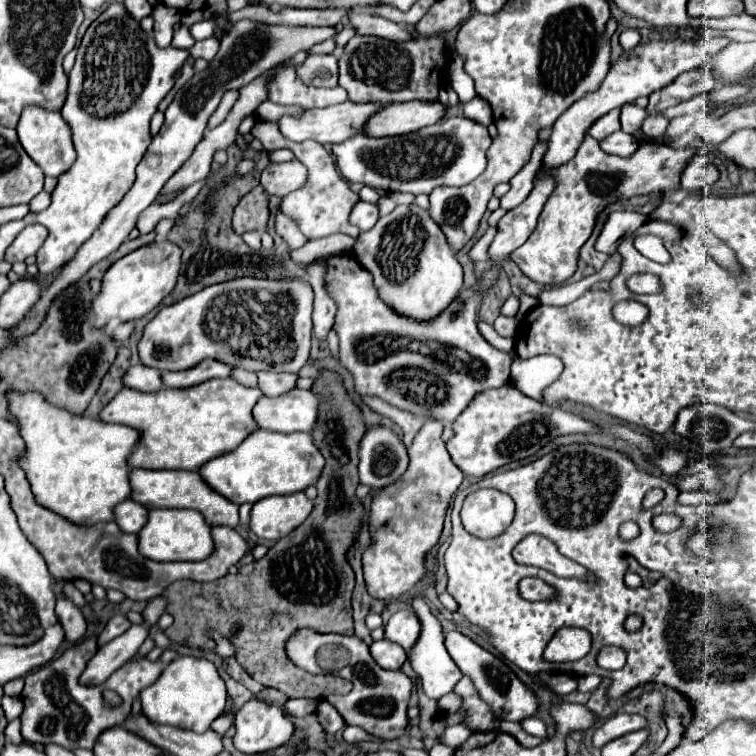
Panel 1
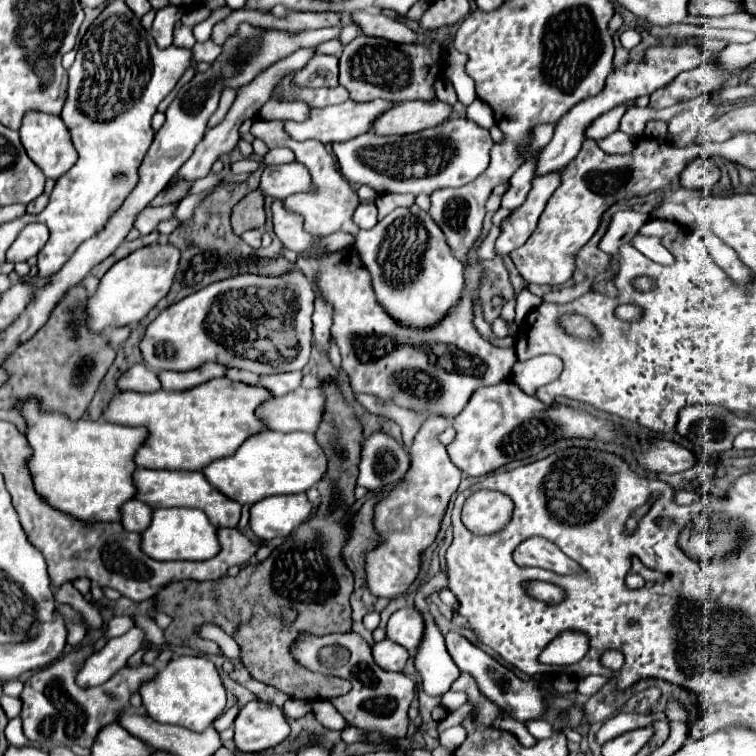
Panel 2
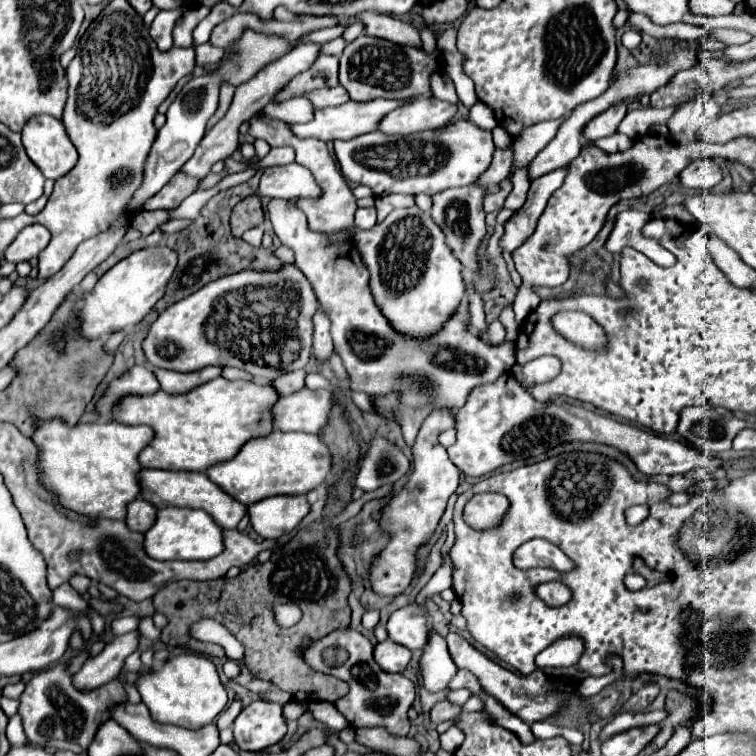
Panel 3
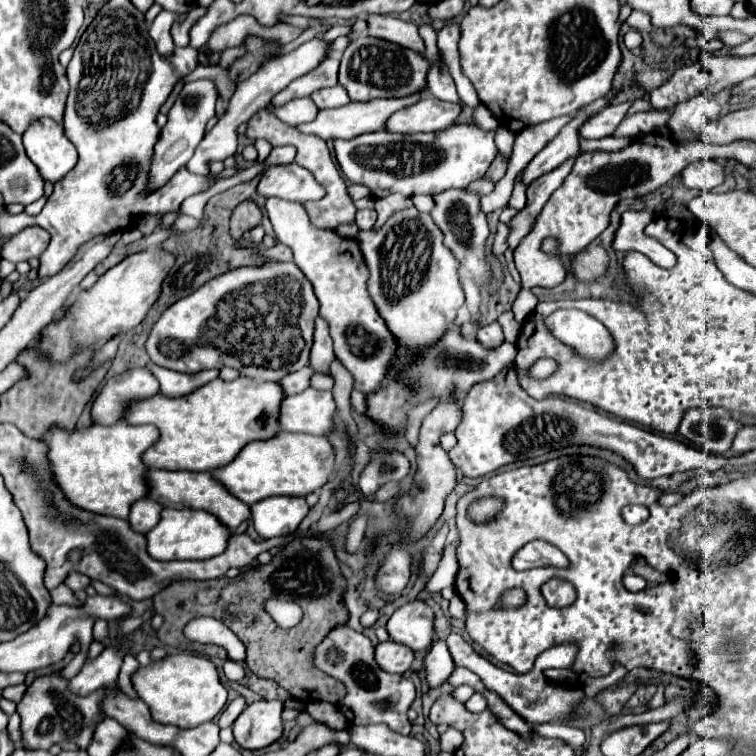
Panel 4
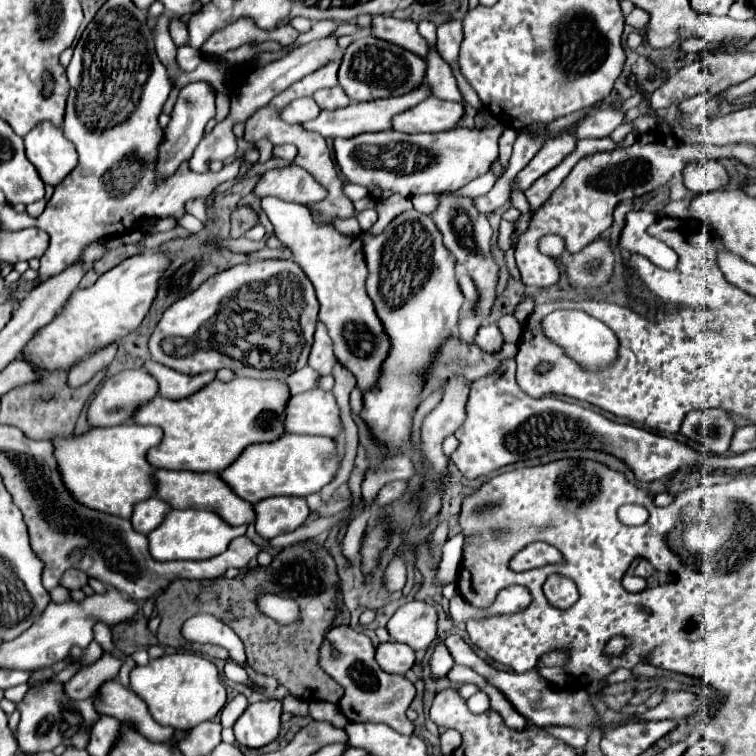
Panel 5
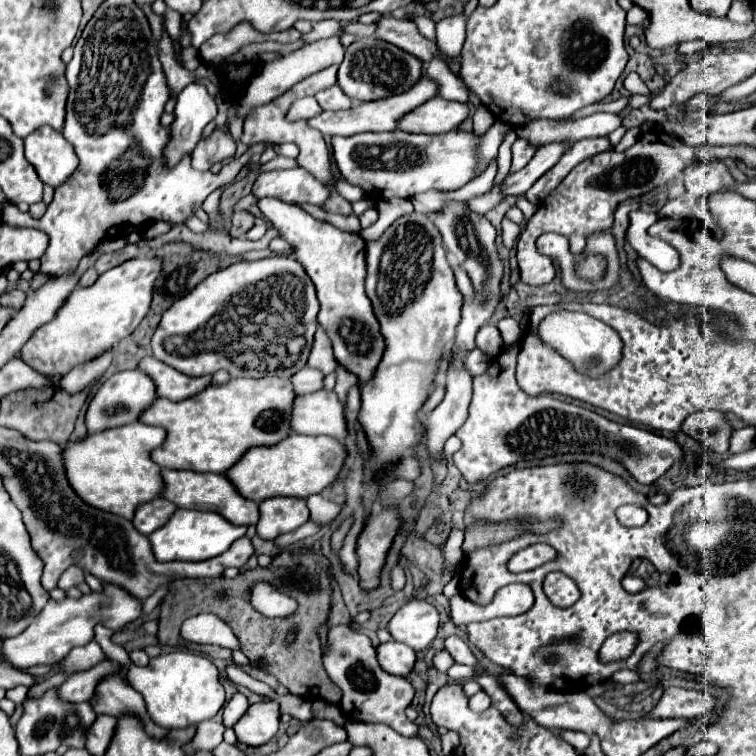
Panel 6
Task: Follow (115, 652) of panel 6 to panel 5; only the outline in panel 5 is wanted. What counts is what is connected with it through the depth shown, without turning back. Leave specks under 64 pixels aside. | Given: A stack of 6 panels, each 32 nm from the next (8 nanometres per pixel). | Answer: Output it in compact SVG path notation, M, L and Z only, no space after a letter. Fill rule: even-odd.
M98 622L98 624L94 626L94 640L96 640L98 644L102 644L104 650L112 650L112 652L120 654L120 650L116 650L116 646L112 644L112 632L110 632L110 628L108 628L104 622ZM166 654L160 660L150 660L148 666L136 666L130 672L130 686L148 704L158 724L178 730L190 730L204 720L212 720L226 704L226 688L218 678L216 666L198 654Z

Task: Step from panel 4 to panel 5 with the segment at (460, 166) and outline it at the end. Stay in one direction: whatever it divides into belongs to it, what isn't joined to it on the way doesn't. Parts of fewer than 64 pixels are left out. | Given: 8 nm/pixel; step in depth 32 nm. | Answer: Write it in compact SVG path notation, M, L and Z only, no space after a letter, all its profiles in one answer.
M456 126L436 134L402 134L402 132L374 132L354 138L336 138L334 154L340 172L348 182L366 186L370 196L382 200L382 192L402 196L414 194L442 194L458 190L486 172L486 164L498 158L498 136L502 126L478 130Z

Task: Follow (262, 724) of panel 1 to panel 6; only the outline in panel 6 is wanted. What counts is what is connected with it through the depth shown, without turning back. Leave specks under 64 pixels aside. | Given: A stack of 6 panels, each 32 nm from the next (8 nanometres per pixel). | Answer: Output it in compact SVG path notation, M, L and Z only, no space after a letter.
M262 700L252 704L246 714L234 724L234 732L240 744L262 746L270 742L280 724L280 706L276 700Z

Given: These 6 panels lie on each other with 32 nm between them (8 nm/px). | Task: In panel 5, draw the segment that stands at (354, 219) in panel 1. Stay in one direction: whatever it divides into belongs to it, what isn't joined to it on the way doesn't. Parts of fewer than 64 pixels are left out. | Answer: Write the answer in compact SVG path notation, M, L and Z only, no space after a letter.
M362 210L356 214L356 220L362 230L370 230L370 226L376 222L376 210Z

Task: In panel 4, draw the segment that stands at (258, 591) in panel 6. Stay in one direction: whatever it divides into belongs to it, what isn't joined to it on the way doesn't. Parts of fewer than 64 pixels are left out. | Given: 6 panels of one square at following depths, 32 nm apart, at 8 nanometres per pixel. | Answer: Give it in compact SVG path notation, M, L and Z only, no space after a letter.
M268 600L266 604L268 614L282 626L282 628L290 628L300 620L300 608L294 602L282 602L282 600Z

